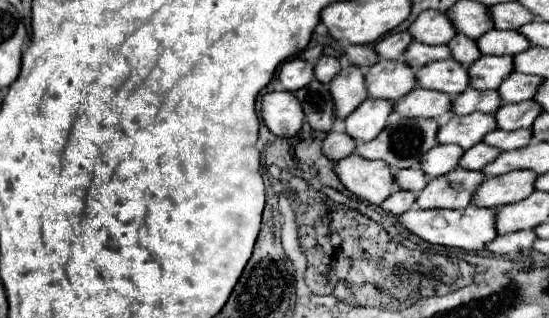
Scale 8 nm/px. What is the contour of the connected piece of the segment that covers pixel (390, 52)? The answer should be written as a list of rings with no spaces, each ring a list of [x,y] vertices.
[[[404,30],[404,32],[390,34],[390,36],[382,38],[380,42],[376,42],[376,44],[374,44],[374,50],[378,52],[380,58],[398,60],[398,58],[406,52],[406,48],[408,48],[410,42],[414,42],[414,38],[412,38],[412,34],[410,34],[408,30]]]

